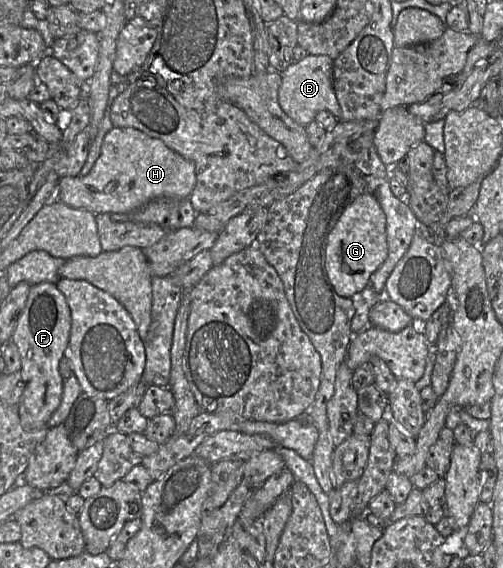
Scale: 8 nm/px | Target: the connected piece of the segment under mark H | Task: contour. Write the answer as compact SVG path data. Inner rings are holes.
M114 127L104 136L101 153L86 176L62 177L57 200L98 213L128 213L158 197L189 199L196 185L195 163L134 128Z

